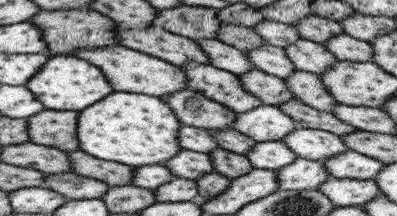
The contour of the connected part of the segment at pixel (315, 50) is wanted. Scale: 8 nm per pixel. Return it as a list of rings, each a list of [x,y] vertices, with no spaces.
[[[301,37],[283,49],[289,61],[299,71],[319,74],[336,62],[336,57],[323,44]]]

